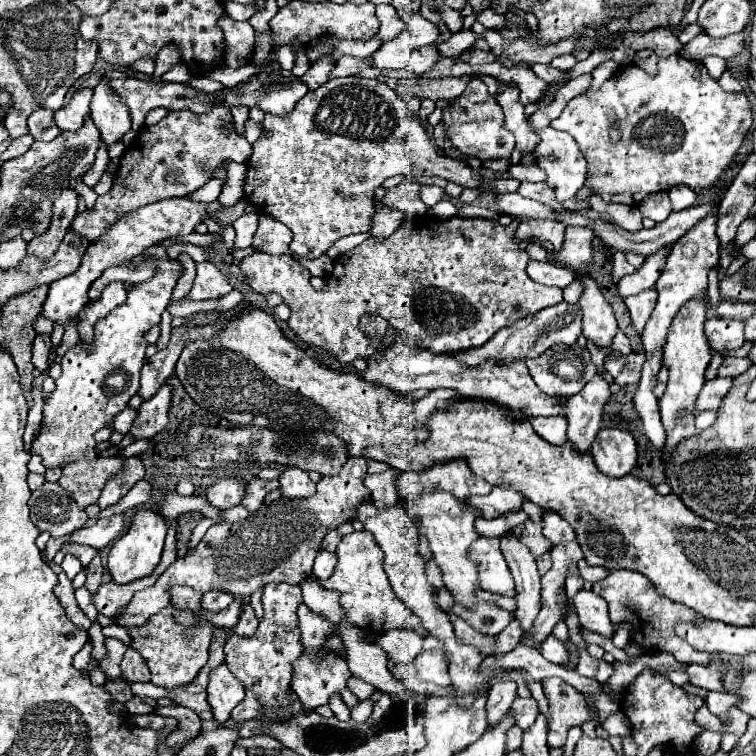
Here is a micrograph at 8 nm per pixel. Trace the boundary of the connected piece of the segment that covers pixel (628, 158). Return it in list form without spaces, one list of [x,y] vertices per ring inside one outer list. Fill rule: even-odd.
[[[671,55],[657,61],[657,73],[651,75],[637,65],[623,65],[611,81],[605,81],[601,89],[587,91],[567,103],[557,119],[551,121],[551,127],[567,131],[579,145],[581,153],[587,159],[589,171],[593,177],[587,181],[589,187],[583,187],[579,193],[587,197],[591,191],[597,191],[605,203],[623,203],[629,207],[639,205],[647,195],[669,191],[675,185],[687,185],[697,195],[703,195],[727,173],[733,157],[753,125],[751,103],[745,93],[725,93],[721,85],[709,77],[701,63],[685,61],[679,55]],[[615,127],[621,133],[617,143],[611,141],[609,133]]]

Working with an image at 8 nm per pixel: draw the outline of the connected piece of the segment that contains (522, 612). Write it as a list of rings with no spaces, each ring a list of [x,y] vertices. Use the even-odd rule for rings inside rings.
[[[501,537],[501,551],[507,559],[507,565],[515,579],[515,619],[523,627],[525,635],[531,637],[531,625],[541,609],[539,589],[541,575],[537,573],[537,565],[525,545],[517,541],[517,537]]]

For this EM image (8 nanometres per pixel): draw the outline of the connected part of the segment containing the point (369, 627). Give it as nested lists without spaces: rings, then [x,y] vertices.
[[[366,530],[355,531],[351,535],[345,535],[343,541],[337,547],[337,567],[333,571],[333,575],[323,581],[323,587],[327,589],[335,589],[341,593],[341,607],[347,613],[347,619],[357,625],[363,631],[373,631],[373,633],[385,633],[389,629],[401,627],[401,629],[411,629],[411,631],[419,631],[421,635],[425,635],[425,629],[419,621],[419,617],[415,613],[411,613],[407,609],[407,605],[403,601],[399,601],[399,597],[395,597],[387,575],[383,573],[383,553],[379,553],[379,545],[375,545],[375,537],[371,537],[371,533]]]

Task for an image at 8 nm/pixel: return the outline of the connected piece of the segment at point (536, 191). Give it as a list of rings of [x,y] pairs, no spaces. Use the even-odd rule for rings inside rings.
[[[523,181],[523,183],[519,185],[519,191],[517,191],[517,193],[519,193],[521,197],[535,199],[535,201],[539,201],[539,203],[543,203],[543,205],[549,205],[549,207],[553,207],[553,209],[559,211],[559,213],[569,211],[569,209],[565,209],[563,205],[559,205],[559,203],[555,201],[553,191],[551,191],[545,183],[527,183],[527,181]]]

